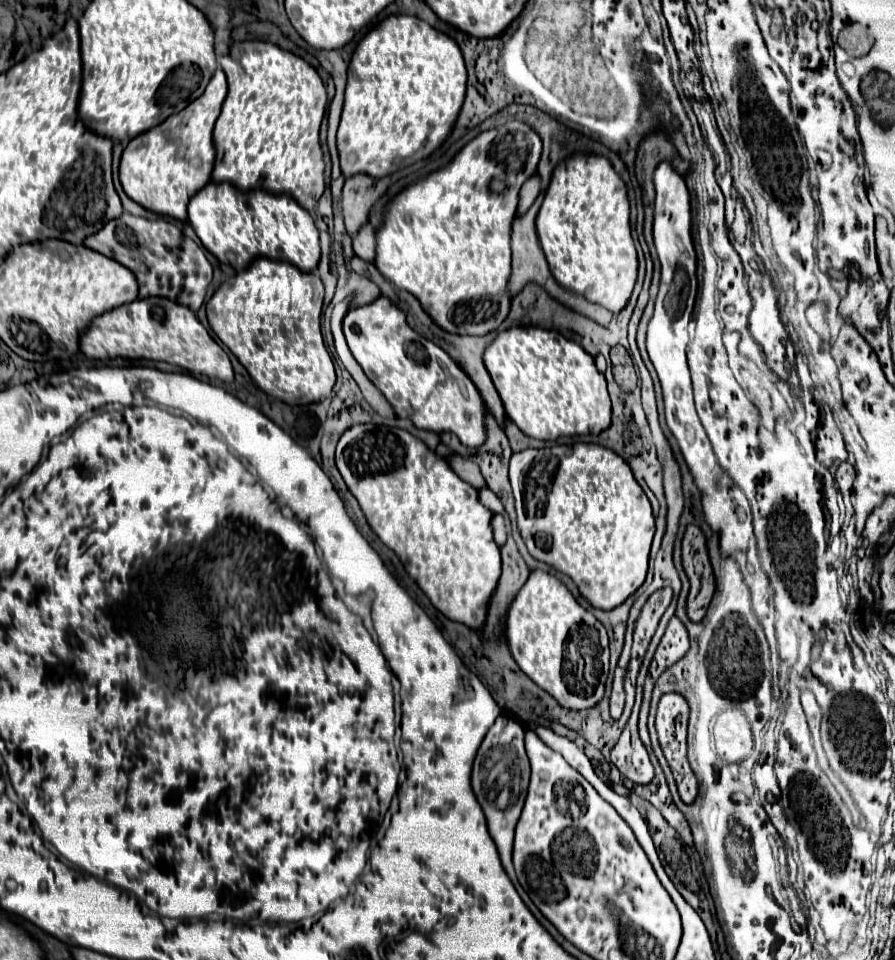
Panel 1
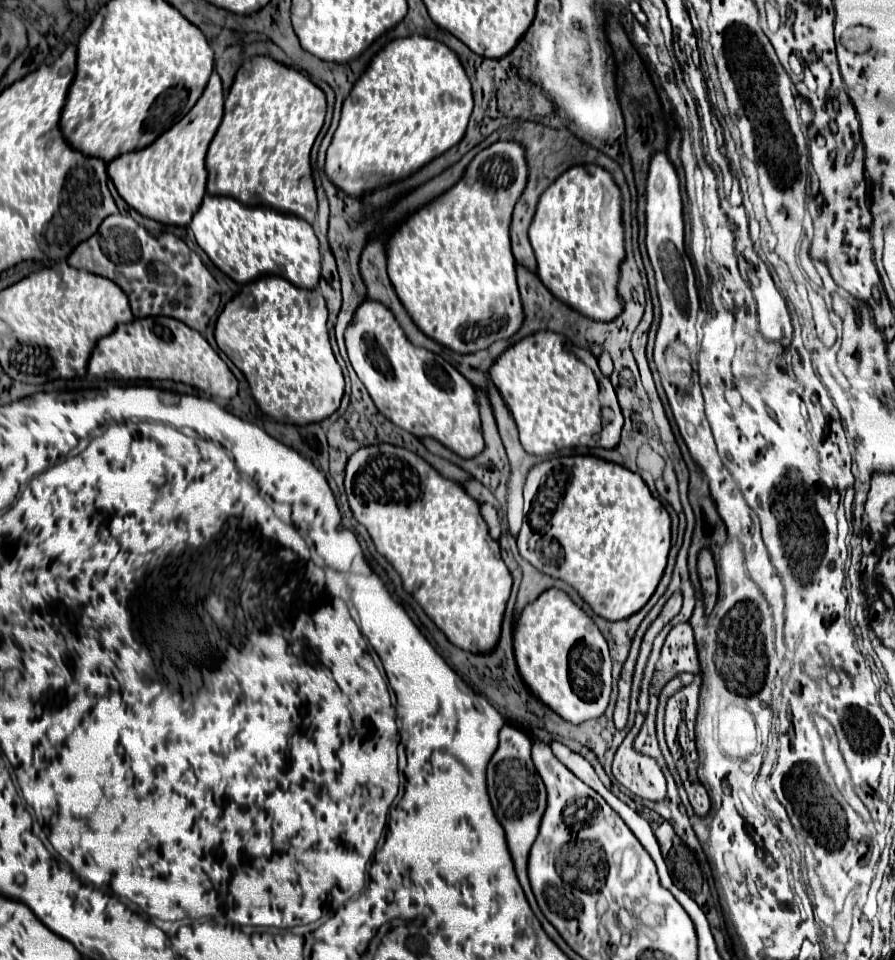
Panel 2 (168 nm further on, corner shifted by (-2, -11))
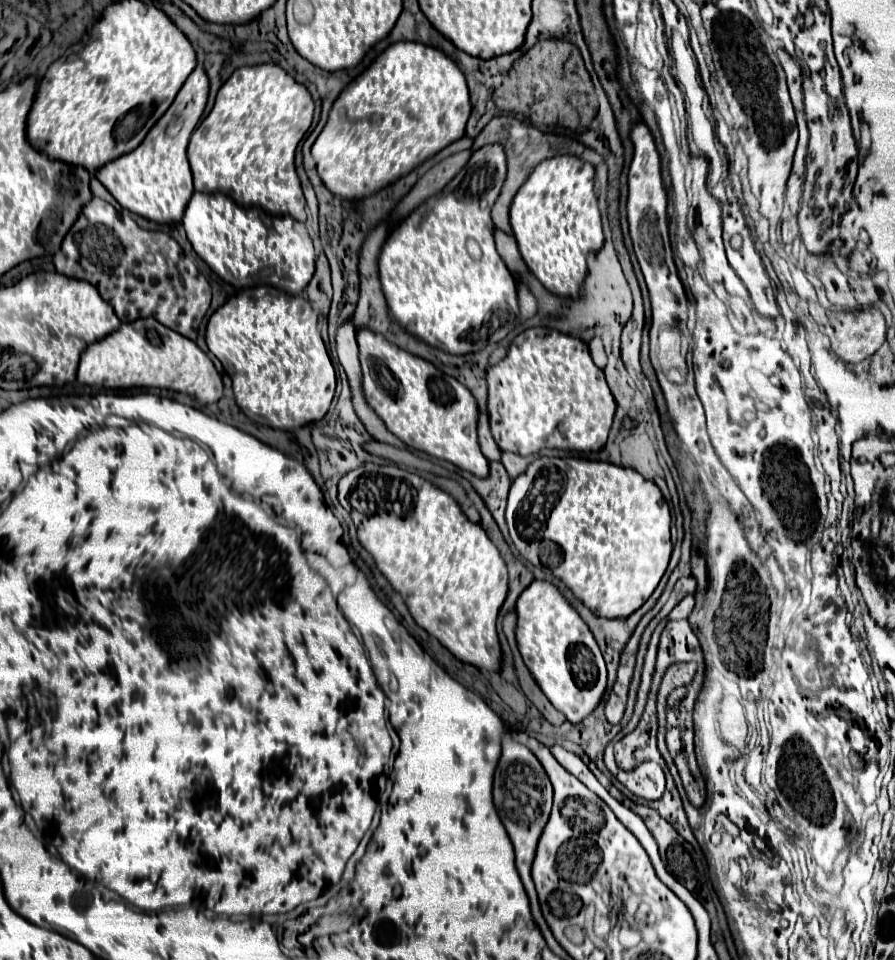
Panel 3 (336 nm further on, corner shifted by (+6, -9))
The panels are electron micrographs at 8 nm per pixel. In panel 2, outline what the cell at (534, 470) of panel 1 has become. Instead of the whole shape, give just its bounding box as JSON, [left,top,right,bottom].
[517,456,671,622]

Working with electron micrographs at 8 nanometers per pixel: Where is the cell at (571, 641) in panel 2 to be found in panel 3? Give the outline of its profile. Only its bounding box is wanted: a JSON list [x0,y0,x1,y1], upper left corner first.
[517,580,607,724]

